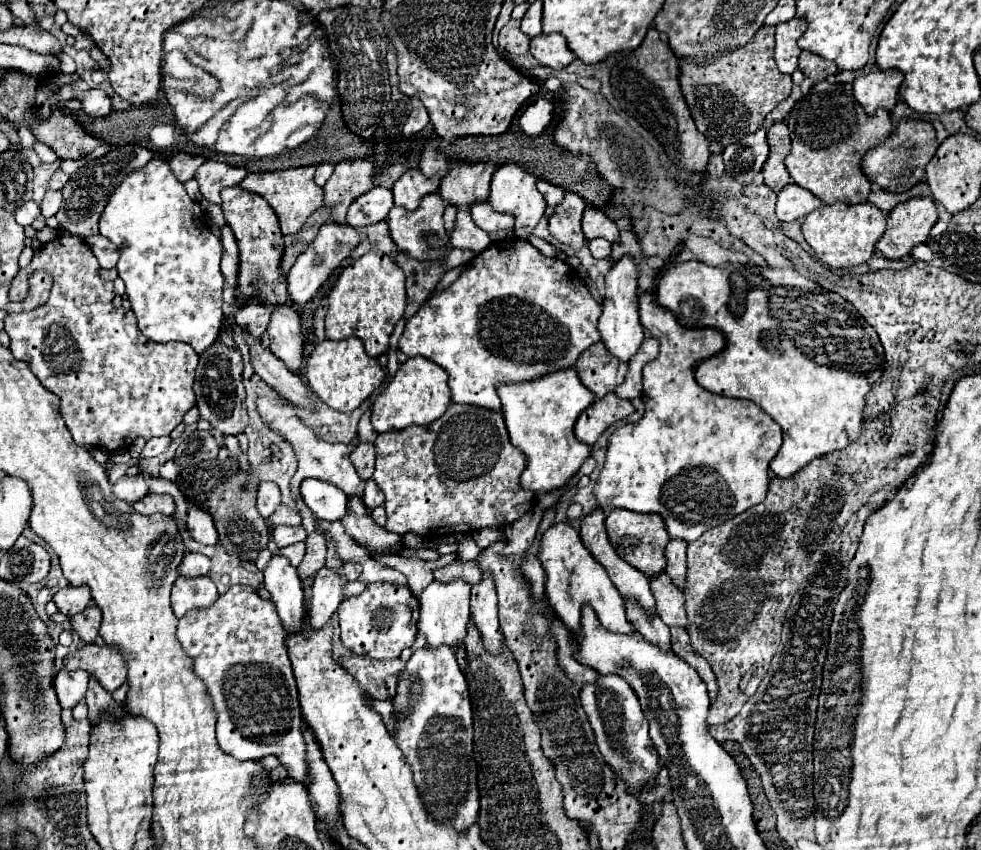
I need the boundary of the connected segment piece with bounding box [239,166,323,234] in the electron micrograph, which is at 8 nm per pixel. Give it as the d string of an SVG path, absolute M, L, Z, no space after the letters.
M301 166L279 172L259 172L259 174L247 174L239 186L263 196L271 204L271 208L279 216L283 234L297 234L305 224L305 220L317 208L323 206L323 190L313 182L313 174L315 174L315 166Z

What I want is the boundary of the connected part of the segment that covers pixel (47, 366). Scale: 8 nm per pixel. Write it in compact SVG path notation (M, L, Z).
M59 234L55 236L53 240L49 240L47 244L43 244L43 248L33 256L33 260L29 262L29 266L21 268L17 272L17 276L13 278L13 284L9 288L9 296L11 300L23 300L27 296L27 278L33 270L49 270L53 274L53 288L51 288L51 298L45 306L41 308L35 308L31 312L11 312L5 316L5 332L9 334L11 338L11 352L17 360L21 362L27 362L31 372L39 378L39 382L51 390L53 394L59 396L61 400L61 416L73 436L73 440L79 444L79 446L95 446L95 448L101 448L101 450L109 450L109 452L115 452L119 448L127 450L135 438L143 436L145 440L153 438L153 436L169 436L171 430L183 422L183 416L187 414L187 410L191 410L195 406L195 392L193 392L193 382L195 382L195 368L197 368L197 362L199 362L199 356L197 352L189 346L189 344L181 344L181 342L171 342L171 344L155 344L153 340L147 340L147 336L143 336L135 324L135 314L131 310L123 310L123 308L115 308L113 306L113 298L115 298L115 292L113 292L113 282L109 280L103 280L99 276L99 262L97 258L93 256L91 248L87 246L87 242L83 238L77 238L77 236L69 236L69 234Z

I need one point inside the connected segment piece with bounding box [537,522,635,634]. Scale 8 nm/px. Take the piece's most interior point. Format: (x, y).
(574, 577)

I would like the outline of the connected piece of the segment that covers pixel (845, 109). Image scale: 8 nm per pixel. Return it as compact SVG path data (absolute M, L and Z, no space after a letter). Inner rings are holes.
M825 80L801 96L799 104L795 104L787 116L787 126L793 146L785 158L785 166L795 184L811 190L825 204L835 204L839 200L859 204L867 200L871 182L863 176L861 158L893 132L887 110L865 114L853 96L851 84L831 84Z

